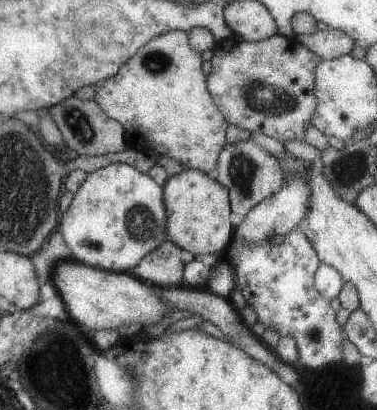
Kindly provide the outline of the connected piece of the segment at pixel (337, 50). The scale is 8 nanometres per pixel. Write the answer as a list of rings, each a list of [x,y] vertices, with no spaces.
[[[335,28],[317,30],[312,34],[295,35],[296,40],[323,60],[332,60],[351,54],[355,42]]]

